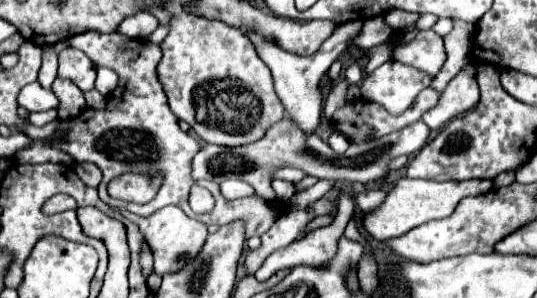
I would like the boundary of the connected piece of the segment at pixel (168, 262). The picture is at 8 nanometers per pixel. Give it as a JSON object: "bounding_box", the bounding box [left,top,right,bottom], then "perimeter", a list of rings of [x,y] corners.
{"bounding_box":[112,205,208,277],"perimeter":[[[174,205],[162,207],[160,211],[156,211],[150,217],[136,217],[135,214],[129,211],[112,209],[118,211],[130,221],[134,221],[140,227],[140,233],[146,237],[146,241],[150,245],[150,251],[154,255],[154,273],[160,275],[160,277],[164,277],[168,273],[178,273],[180,269],[184,269],[184,265],[188,265],[188,261],[194,261],[196,255],[200,253],[200,249],[204,247],[206,237],[208,237],[208,231],[206,231],[204,223],[188,217],[180,207],[174,207]]]}

